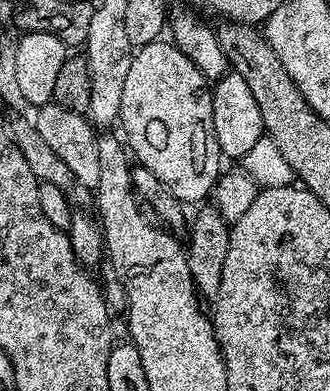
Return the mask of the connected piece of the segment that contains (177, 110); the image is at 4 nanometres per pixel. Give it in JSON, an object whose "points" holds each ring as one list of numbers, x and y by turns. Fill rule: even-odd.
{"points":[[160,39,138,46,125,78,118,120,123,123,122,136,134,160,153,171,153,175,157,175,157,179,161,179,161,183,173,191,178,201,199,201,206,193,208,196,214,190,221,172,221,154,213,131,213,103,209,81,170,40]]}

